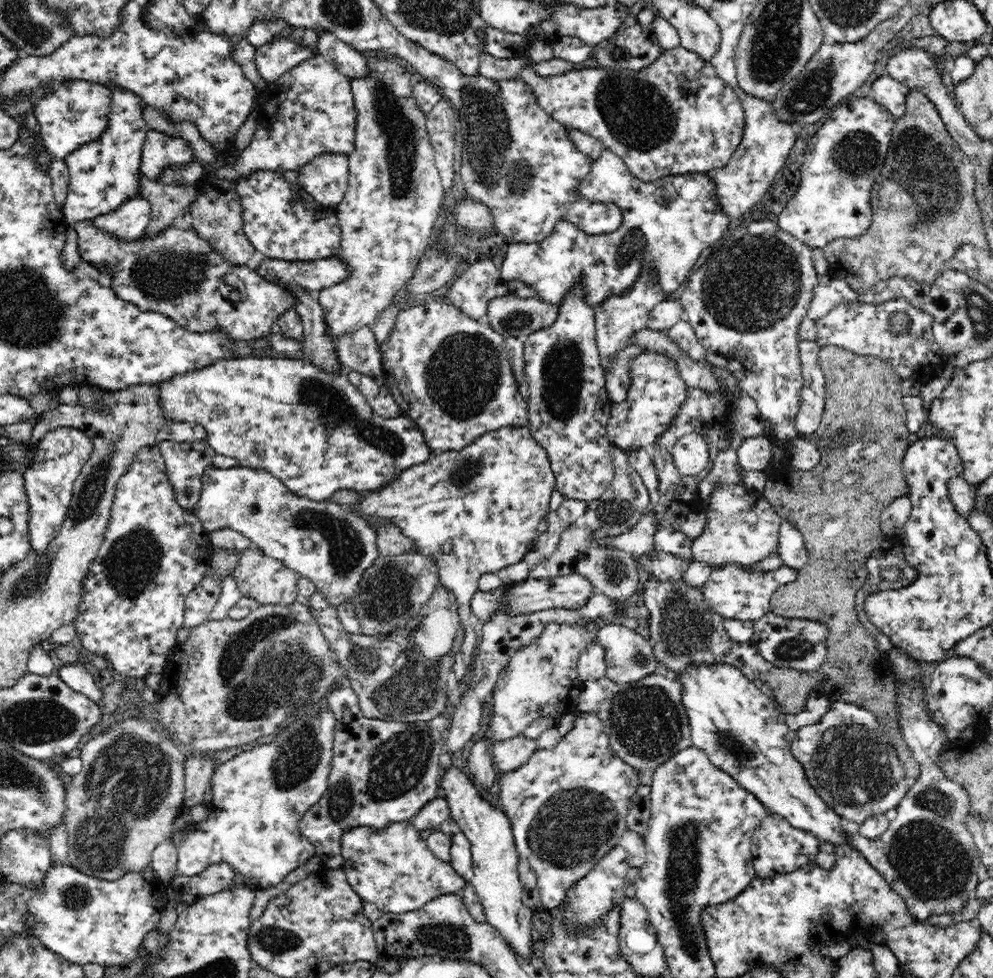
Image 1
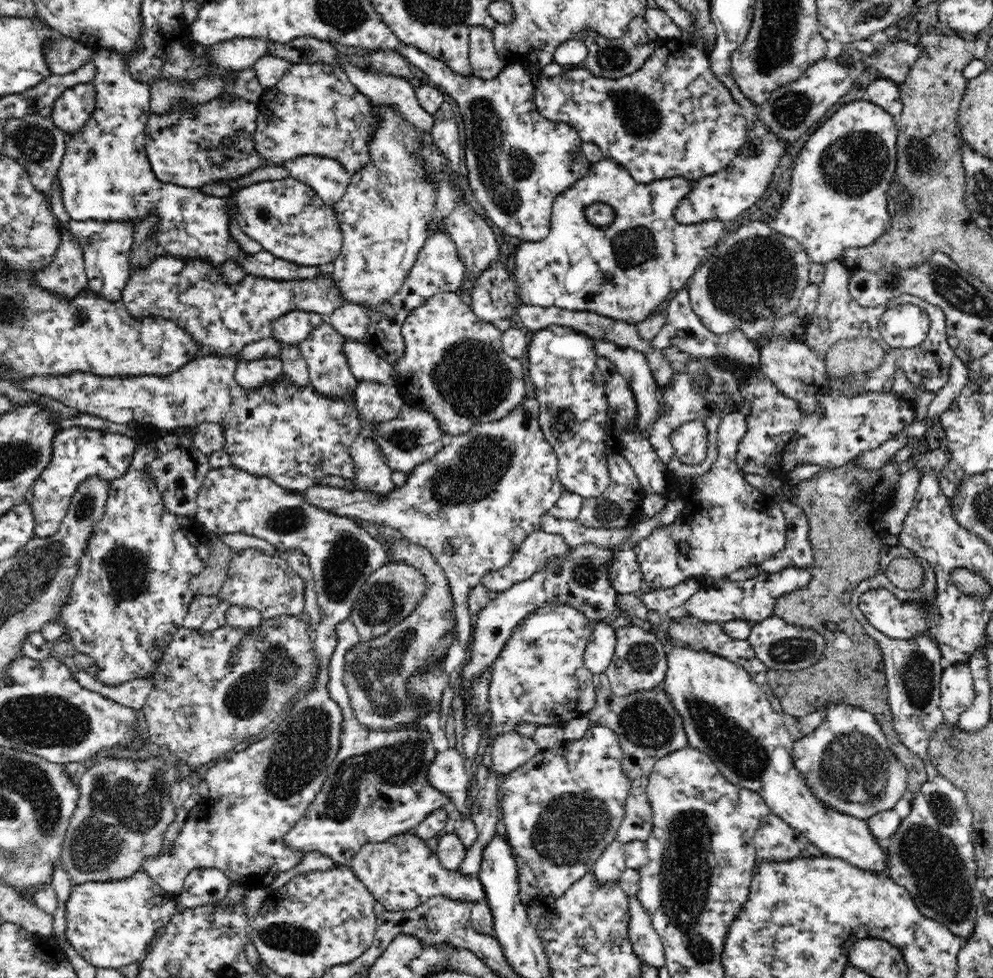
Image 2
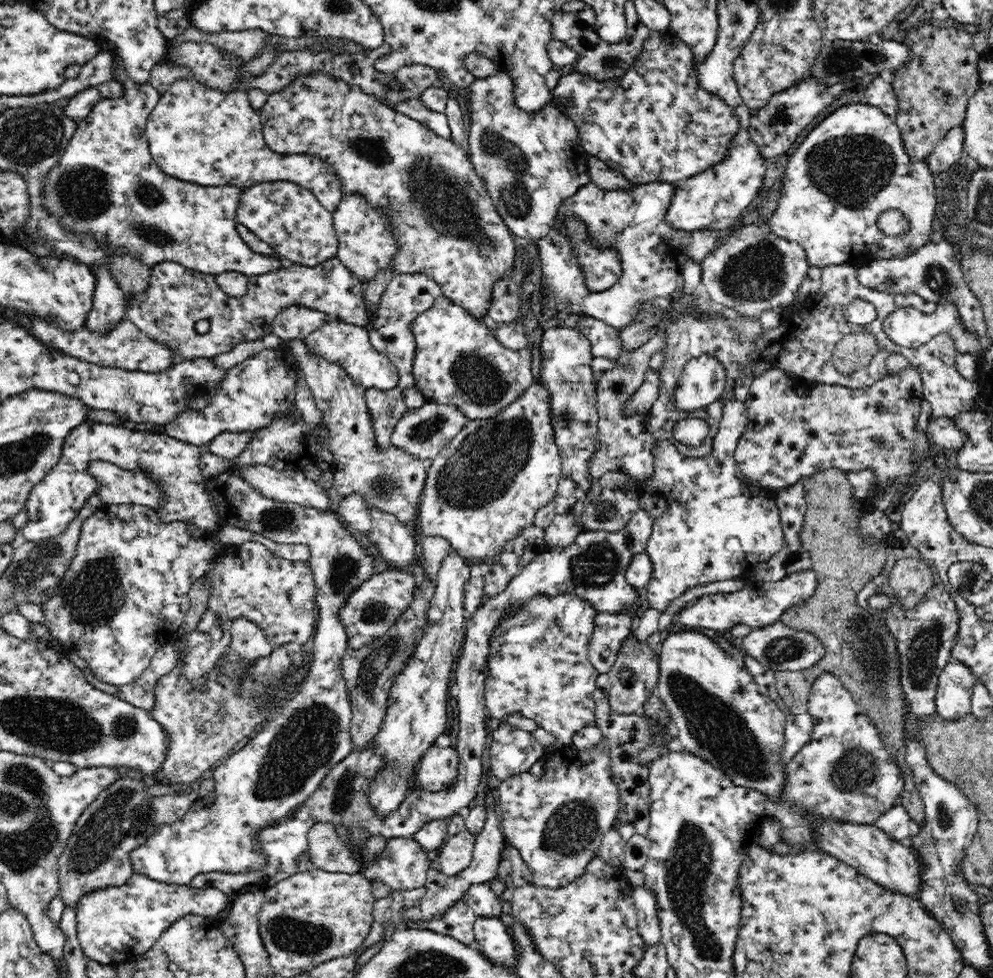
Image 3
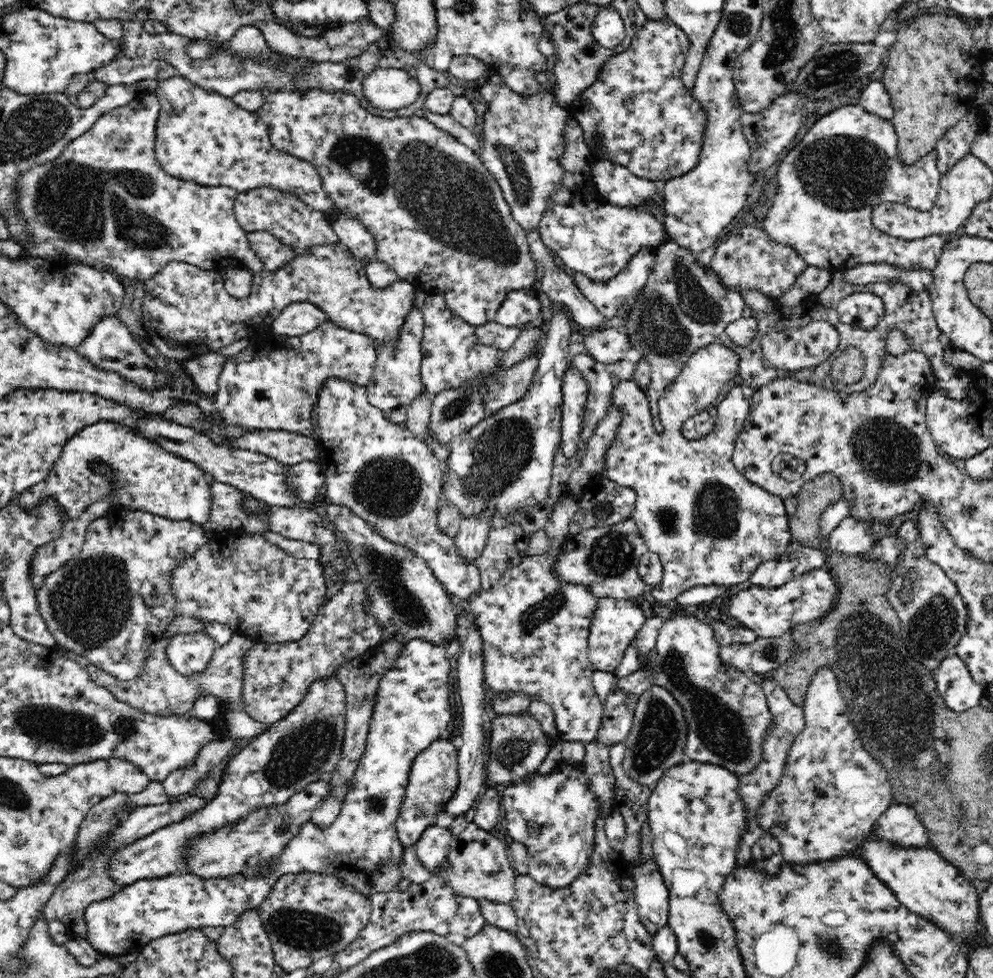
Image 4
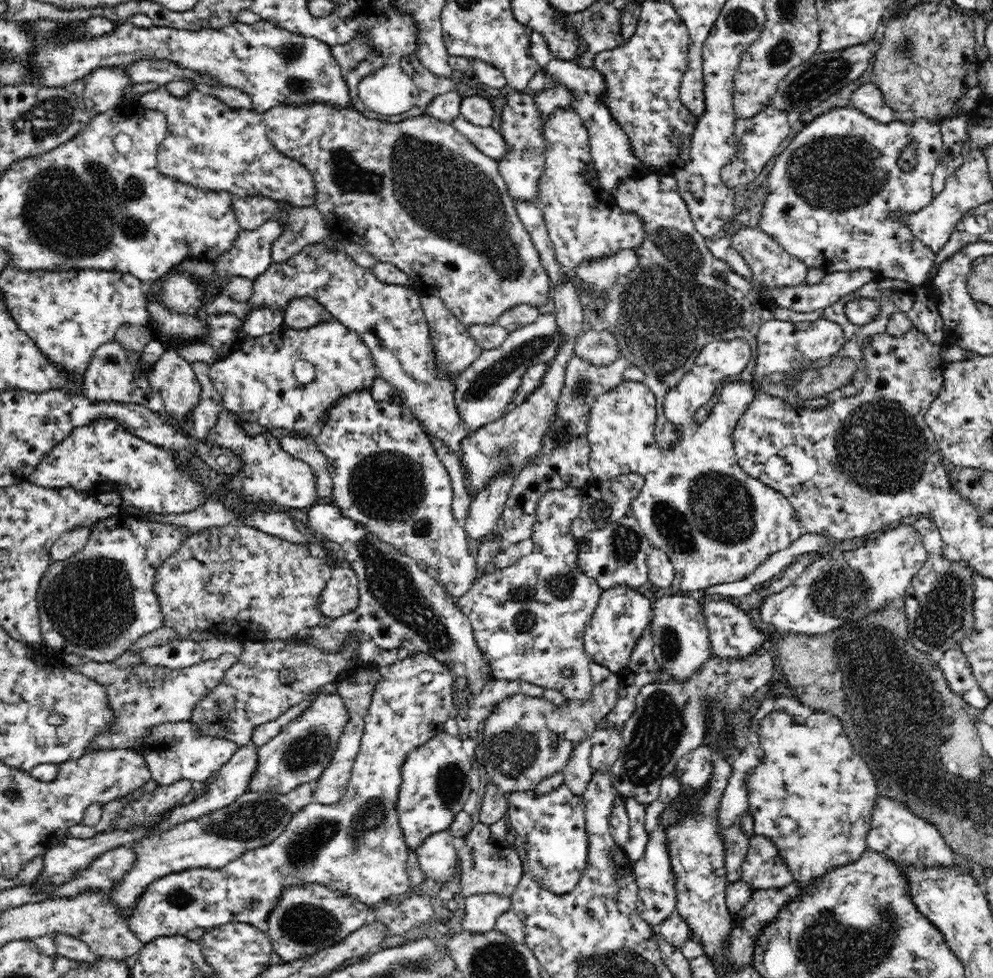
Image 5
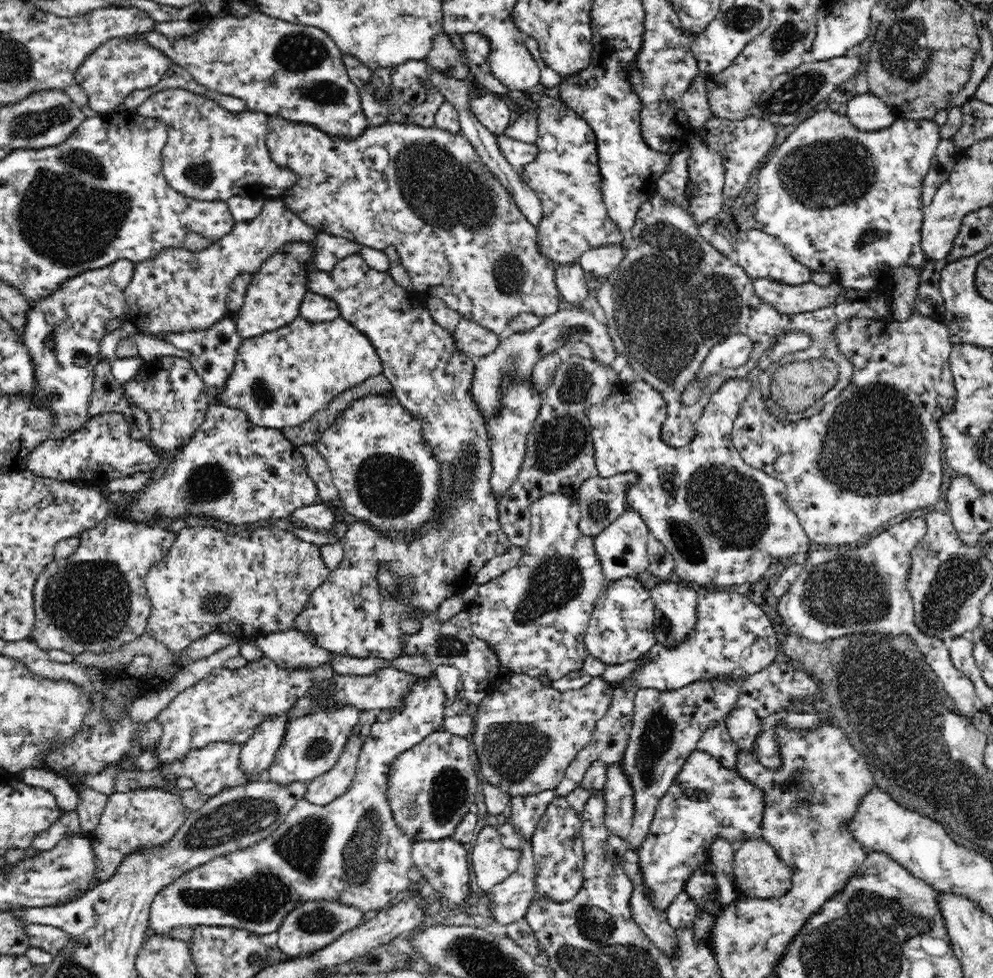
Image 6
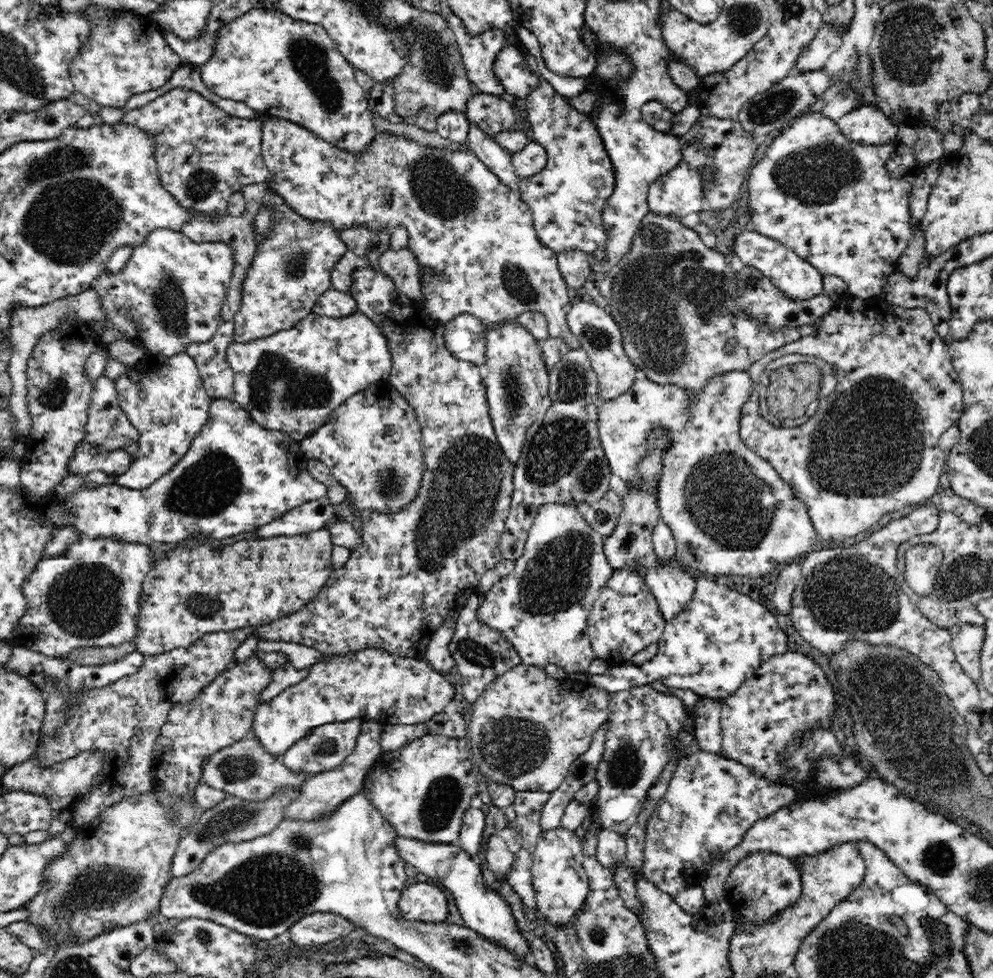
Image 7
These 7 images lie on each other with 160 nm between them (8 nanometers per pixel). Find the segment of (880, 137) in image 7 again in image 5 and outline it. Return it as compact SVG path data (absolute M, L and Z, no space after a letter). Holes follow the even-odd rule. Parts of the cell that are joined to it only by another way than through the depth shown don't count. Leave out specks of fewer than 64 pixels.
M875 81L863 84L855 90L851 95L850 106L880 123L894 121L894 111L886 104Z

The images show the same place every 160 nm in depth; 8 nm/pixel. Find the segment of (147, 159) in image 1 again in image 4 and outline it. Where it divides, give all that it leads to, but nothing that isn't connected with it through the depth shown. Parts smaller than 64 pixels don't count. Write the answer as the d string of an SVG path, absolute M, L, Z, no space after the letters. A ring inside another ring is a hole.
M181 76L157 81L152 86L161 103L161 112L158 112L154 130L155 159L170 176L207 187L230 187L239 193L254 188L270 187L299 196L307 206L332 216L333 204L327 192L323 190L319 172L311 163L274 148L269 139L267 126L258 112L248 111L231 98L206 90Z

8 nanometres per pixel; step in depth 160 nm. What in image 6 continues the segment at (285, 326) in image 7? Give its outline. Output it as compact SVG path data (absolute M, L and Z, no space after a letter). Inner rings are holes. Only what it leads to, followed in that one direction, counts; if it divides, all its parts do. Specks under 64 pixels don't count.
M292 241L282 245L269 259L266 259L258 272L249 279L244 304L235 313L239 335L255 338L265 332L272 332L290 324L300 313L300 304L308 292L306 289L306 268L312 266L312 245L308 241Z

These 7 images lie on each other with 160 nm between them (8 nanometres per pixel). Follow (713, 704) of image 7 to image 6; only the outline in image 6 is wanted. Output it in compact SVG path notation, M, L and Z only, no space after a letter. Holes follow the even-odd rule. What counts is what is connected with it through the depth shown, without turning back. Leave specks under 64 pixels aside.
M725 721L718 726L704 731L702 738L697 742L697 749L717 758L722 767L734 769L738 748L729 735Z

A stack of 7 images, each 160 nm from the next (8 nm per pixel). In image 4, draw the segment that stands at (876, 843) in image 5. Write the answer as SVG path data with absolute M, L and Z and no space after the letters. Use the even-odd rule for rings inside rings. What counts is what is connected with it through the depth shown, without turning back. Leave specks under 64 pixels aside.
M892 802L875 822L873 832L880 839L906 849L924 849L930 844L919 815L910 805L902 802Z

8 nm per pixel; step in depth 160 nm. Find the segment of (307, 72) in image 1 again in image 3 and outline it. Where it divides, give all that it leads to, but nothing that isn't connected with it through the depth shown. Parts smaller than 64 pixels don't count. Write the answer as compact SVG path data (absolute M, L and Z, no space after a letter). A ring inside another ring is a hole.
M308 72L308 74L296 76L282 90L269 94L268 100L259 111L264 140L272 151L283 155L315 155L318 159L330 165L330 168L333 168L339 182L342 184L344 194L361 194L367 200L369 206L373 206L373 208L389 208L389 216L391 216L391 222L393 222L393 232L395 232L401 246L393 260L393 270L395 272L403 274L423 272L430 279L435 280L447 299L464 308L475 318L487 320L487 310L490 308L490 300L492 300L492 284L496 280L500 280L504 274L508 274L508 270L514 266L516 250L514 250L512 233L508 232L508 225L502 221L502 216L498 215L498 210L494 207L492 197L486 191L486 186L482 183L481 177L474 170L473 162L469 160L466 146L454 144L449 138L438 136L426 125L419 123L412 117L390 109L386 104L378 101L375 96L366 94L361 89L361 86L348 84L340 78L330 76L327 72Z

